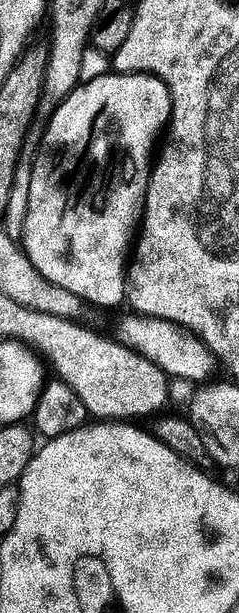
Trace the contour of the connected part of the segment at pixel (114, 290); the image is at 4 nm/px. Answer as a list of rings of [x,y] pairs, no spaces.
[[[111,72],[104,74],[92,82],[84,82],[77,86],[76,91],[69,94],[51,115],[52,123],[44,134],[44,143],[40,146],[40,155],[35,155],[32,163],[32,179],[30,180],[30,204],[28,215],[24,221],[22,235],[22,249],[27,254],[34,268],[45,280],[57,285],[58,288],[72,292],[85,304],[93,306],[120,306],[126,302],[126,279],[130,269],[130,255],[134,250],[134,243],[138,238],[138,231],[145,216],[145,202],[147,200],[148,182],[154,165],[154,150],[156,134],[163,135],[169,129],[172,120],[172,94],[168,86],[160,78],[152,74],[118,74]]]

